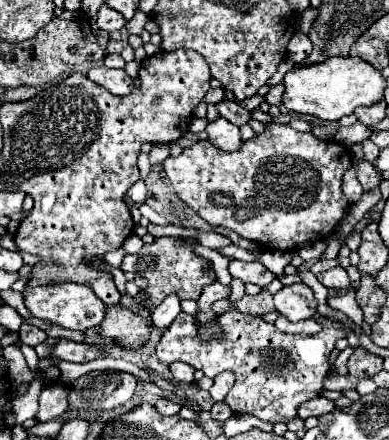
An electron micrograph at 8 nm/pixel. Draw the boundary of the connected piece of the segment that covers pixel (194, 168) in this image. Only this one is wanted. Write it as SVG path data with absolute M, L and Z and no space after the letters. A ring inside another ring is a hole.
M267 124L263 134L243 142L233 154L199 140L177 158L169 156L163 162L177 196L211 226L235 230L247 240L277 250L293 250L303 242L325 240L335 232L351 206L341 192L341 180L349 166L351 152L345 146L319 140L311 132L297 132L285 124ZM257 200L275 200L275 204L267 202L261 208Z

